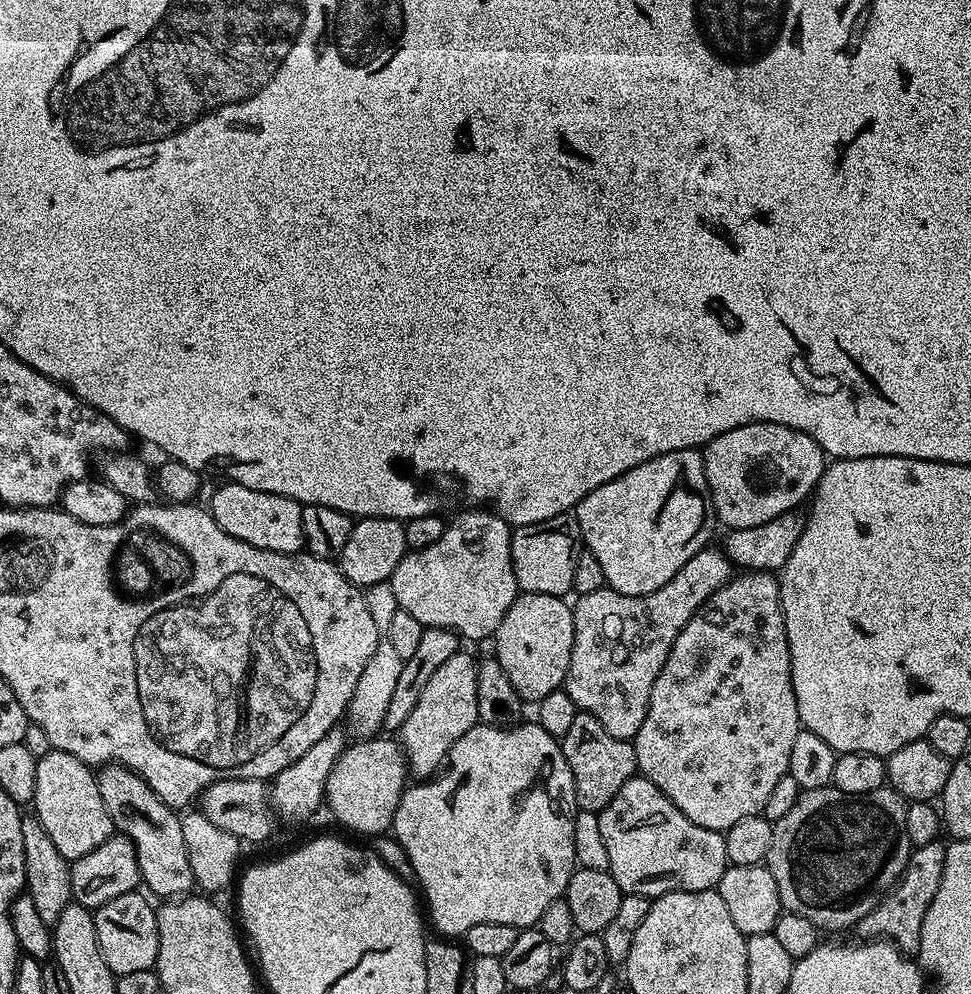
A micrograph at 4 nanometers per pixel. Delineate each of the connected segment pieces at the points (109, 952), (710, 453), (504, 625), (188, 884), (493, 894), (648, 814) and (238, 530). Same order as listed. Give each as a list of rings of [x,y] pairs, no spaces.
[[[137,890],[118,894],[118,898],[110,898],[110,902],[95,909],[98,946],[102,950],[102,958],[106,958],[106,966],[110,966],[116,977],[156,967],[158,922],[156,908],[151,902],[153,903],[143,891]]]
[[[743,424],[734,430],[726,430],[726,434],[718,434],[708,444],[703,445],[702,455],[704,457],[704,469],[706,470],[706,482],[708,483],[708,495],[712,497],[712,511],[715,519],[725,524],[725,529],[745,528],[746,526],[762,526],[762,522],[770,522],[770,518],[778,518],[778,514],[790,512],[801,507],[800,503],[807,501],[812,493],[816,491],[816,484],[822,478],[826,467],[826,457],[818,442],[790,426],[781,424]]]
[[[525,592],[517,595],[510,610],[506,610],[506,618],[502,618],[498,630],[494,633],[495,658],[502,670],[506,670],[506,678],[510,678],[514,690],[518,690],[520,699],[525,702],[538,702],[546,698],[546,694],[557,691],[563,685],[566,670],[570,666],[570,654],[574,650],[574,618],[568,602],[567,599],[550,594]]]
[[[109,763],[101,767],[96,772],[96,781],[98,794],[102,794],[102,806],[106,806],[106,814],[110,814],[113,829],[130,841],[138,854],[138,870],[143,887],[153,897],[183,898],[189,895],[196,879],[190,870],[190,854],[186,854],[177,809],[162,802],[162,798],[158,798],[158,794],[146,786],[137,772],[131,772],[120,764]]]
[[[477,722],[473,728],[466,730],[466,734],[462,734],[462,738],[458,738],[458,742],[454,742],[454,746],[448,751],[448,758],[446,761],[446,767],[439,774],[425,779],[423,782],[416,782],[416,785],[405,787],[402,798],[400,799],[400,805],[398,810],[394,810],[394,818],[392,819],[392,827],[390,829],[391,835],[396,835],[396,840],[400,843],[400,848],[402,851],[408,855],[408,864],[412,867],[412,872],[416,875],[415,883],[418,885],[420,883],[419,891],[422,893],[424,891],[424,896],[428,899],[428,908],[426,904],[426,912],[430,917],[430,924],[437,928],[437,933],[443,934],[448,938],[460,938],[466,930],[470,930],[470,926],[479,926],[482,922],[506,922],[506,926],[514,926],[518,930],[523,930],[525,928],[530,928],[539,925],[540,919],[542,918],[542,913],[546,911],[546,906],[550,906],[550,902],[561,899],[564,895],[564,891],[568,888],[568,883],[572,877],[572,873],[576,871],[578,865],[576,863],[576,855],[574,854],[574,822],[576,821],[577,807],[576,807],[576,791],[574,790],[574,778],[572,777],[572,771],[570,766],[566,762],[564,757],[564,752],[560,749],[560,740],[555,736],[551,736],[546,730],[542,730],[542,726],[535,722],[529,722],[529,724],[524,724],[525,722],[517,723],[515,726],[509,726],[507,728],[495,728],[493,724],[481,724]]]
[[[645,776],[630,777],[626,786],[618,790],[615,798],[598,815],[598,827],[602,829],[606,855],[610,858],[608,871],[614,882],[618,882],[621,893],[655,898],[668,892],[707,892],[719,885],[722,874],[730,866],[723,835],[694,826],[694,822],[690,822],[690,818],[686,818],[686,814],[682,814],[682,810],[678,810],[678,806],[674,806],[674,802],[670,802],[670,798],[666,798]]]
[[[231,482],[221,483],[221,488],[212,496],[210,511],[214,522],[234,538],[250,542],[262,550],[275,552],[298,552],[304,548],[302,534],[302,505],[282,494],[270,494],[262,490],[250,490]]]

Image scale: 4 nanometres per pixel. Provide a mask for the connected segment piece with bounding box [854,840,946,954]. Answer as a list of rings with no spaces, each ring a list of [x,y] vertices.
[[[934,840],[922,846],[913,847],[906,862],[906,870],[892,886],[892,891],[876,903],[874,910],[856,923],[855,935],[860,938],[887,938],[905,954],[916,954],[920,951],[922,938],[922,918],[938,894],[938,882],[942,882],[942,866],[946,862],[946,847],[940,840]]]

